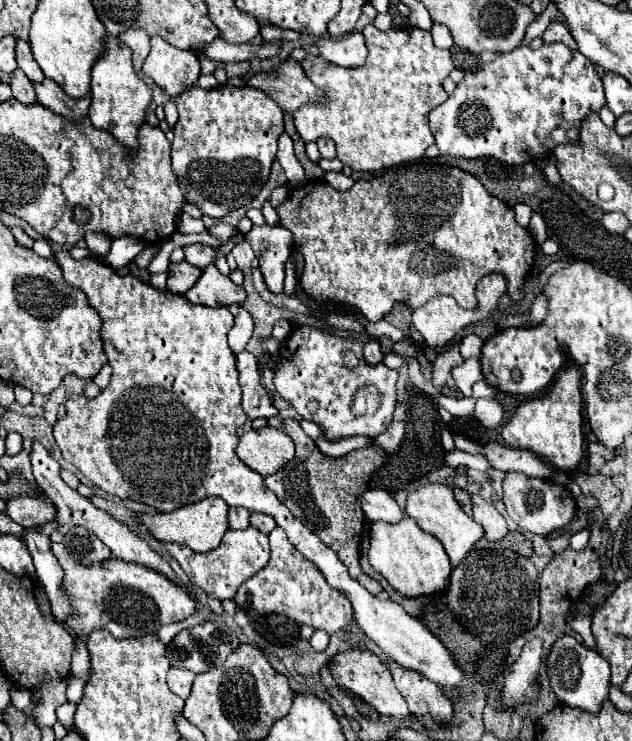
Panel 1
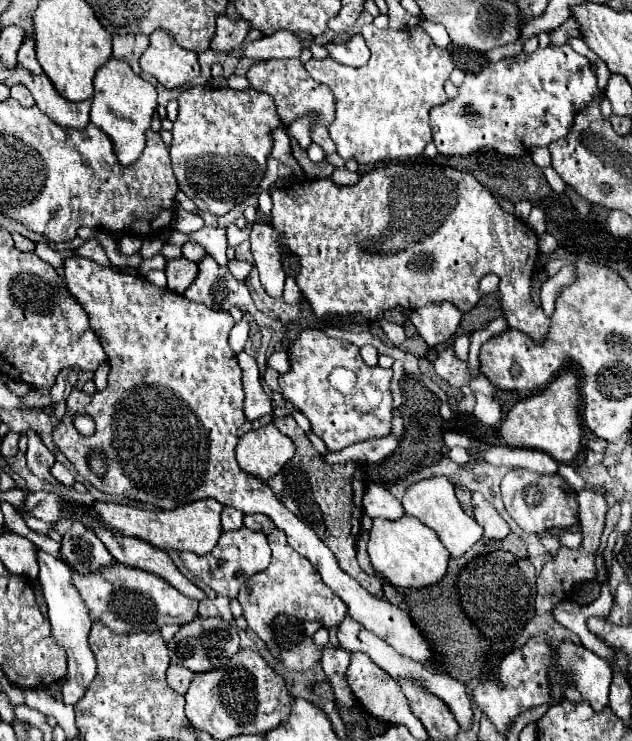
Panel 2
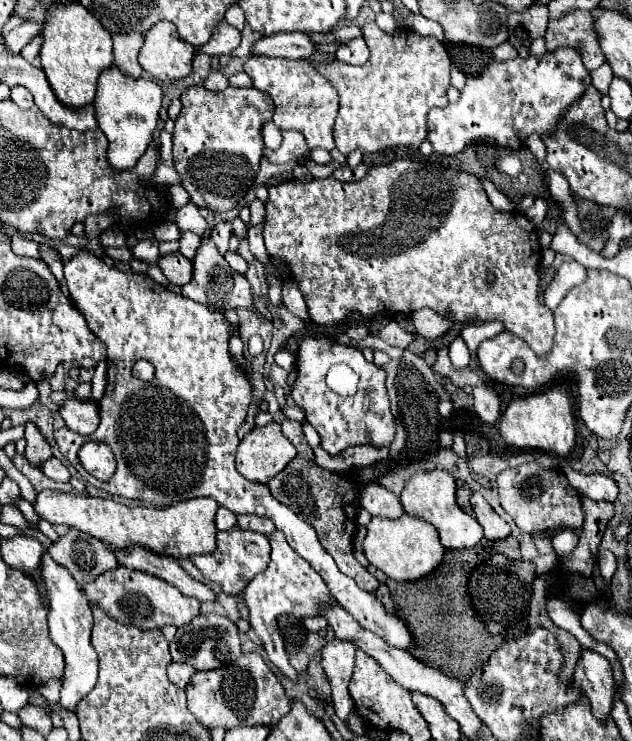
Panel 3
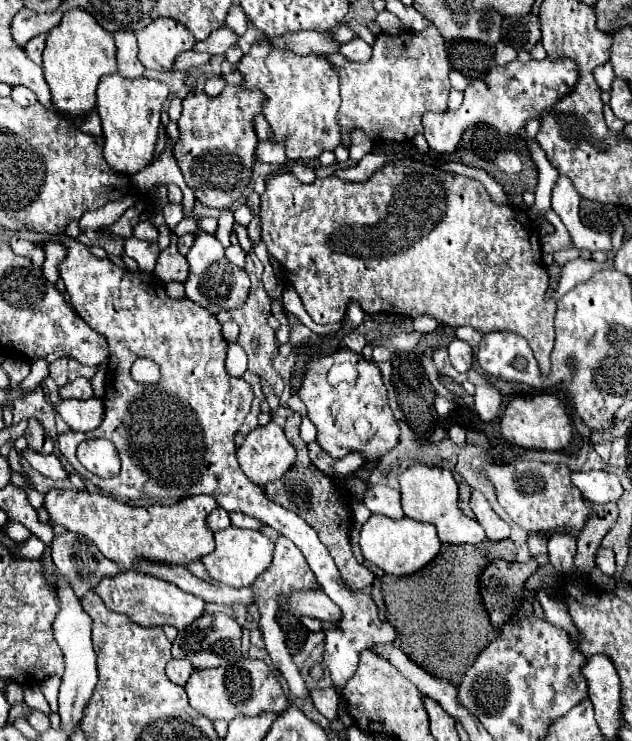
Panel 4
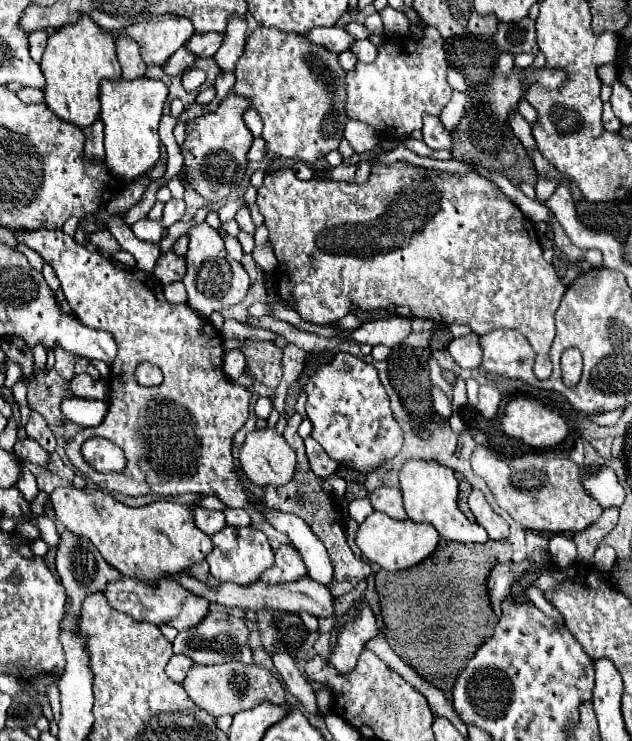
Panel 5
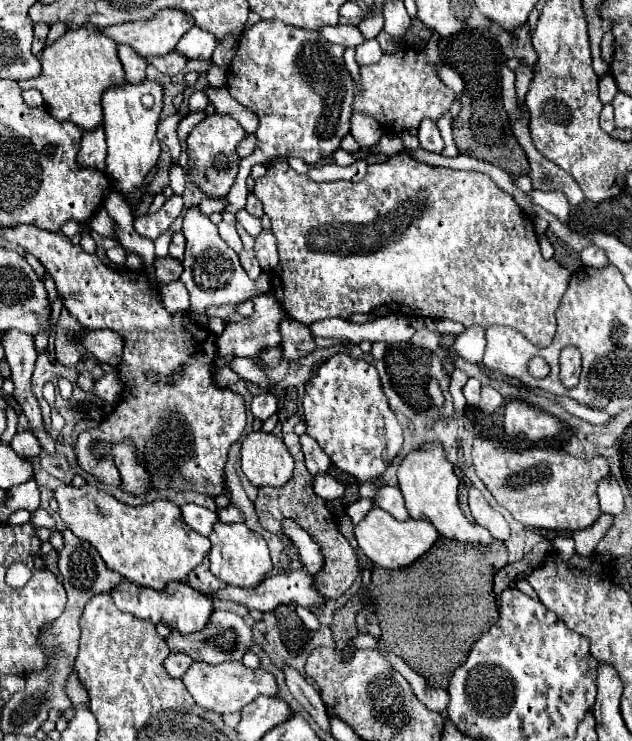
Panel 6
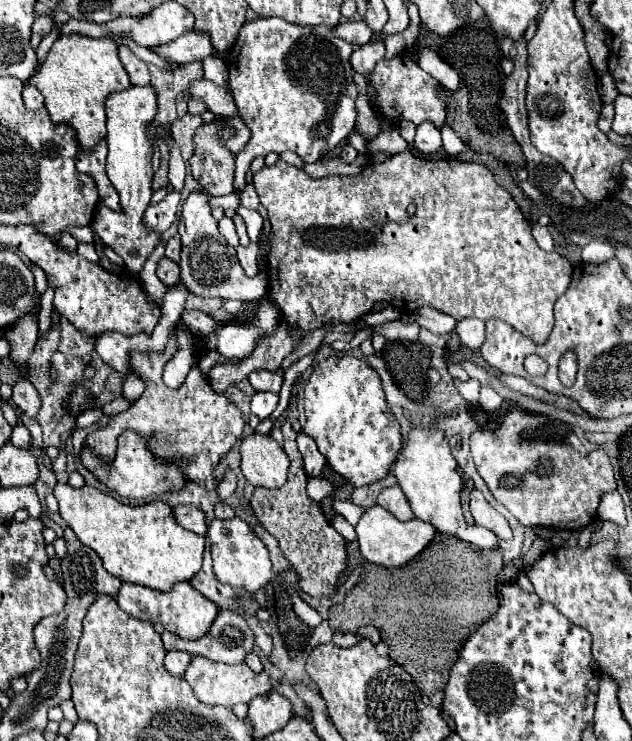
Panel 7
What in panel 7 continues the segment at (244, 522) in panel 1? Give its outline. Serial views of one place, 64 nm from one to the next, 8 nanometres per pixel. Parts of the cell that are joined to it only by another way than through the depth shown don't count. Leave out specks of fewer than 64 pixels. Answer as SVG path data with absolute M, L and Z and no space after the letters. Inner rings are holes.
M174 506L172 508L172 514L174 514L176 522L182 528L186 528L186 530L198 534L198 536L204 536L206 534L208 526L206 526L206 516L204 516L202 510L192 508L192 506Z

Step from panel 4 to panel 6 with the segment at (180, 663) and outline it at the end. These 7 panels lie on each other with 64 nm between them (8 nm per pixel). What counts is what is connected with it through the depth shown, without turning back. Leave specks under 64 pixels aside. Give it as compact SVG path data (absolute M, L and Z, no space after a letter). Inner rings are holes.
M170 652L170 656L168 656L166 662L164 662L164 668L166 668L166 672L168 672L172 678L182 678L190 664L192 664L192 658L190 658L190 656L184 656L184 654L180 654L180 652L178 652L178 654Z

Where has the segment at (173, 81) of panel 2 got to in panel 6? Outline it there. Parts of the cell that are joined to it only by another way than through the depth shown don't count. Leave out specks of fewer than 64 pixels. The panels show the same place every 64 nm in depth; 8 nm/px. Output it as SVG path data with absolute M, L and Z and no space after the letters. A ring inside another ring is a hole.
M164 8L154 18L142 22L114 24L112 28L98 28L114 42L132 46L140 56L164 56L172 52L176 42L194 26L192 16L178 8Z

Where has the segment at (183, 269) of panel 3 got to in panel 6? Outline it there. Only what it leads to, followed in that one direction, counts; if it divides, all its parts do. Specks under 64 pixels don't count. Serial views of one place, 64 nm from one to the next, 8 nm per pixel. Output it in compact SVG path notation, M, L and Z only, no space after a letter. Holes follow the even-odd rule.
M170 256L166 258L158 258L156 262L156 274L158 274L158 282L162 284L170 284L174 280L180 280L180 272L182 272L182 264Z

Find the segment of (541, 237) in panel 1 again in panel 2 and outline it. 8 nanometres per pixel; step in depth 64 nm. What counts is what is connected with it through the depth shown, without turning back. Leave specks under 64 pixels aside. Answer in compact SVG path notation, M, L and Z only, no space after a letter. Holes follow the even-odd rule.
M534 206L532 208L532 212L528 214L528 220L526 220L528 224L530 224L530 228L540 236L542 232L544 232L544 212L542 212L542 208L540 206Z

